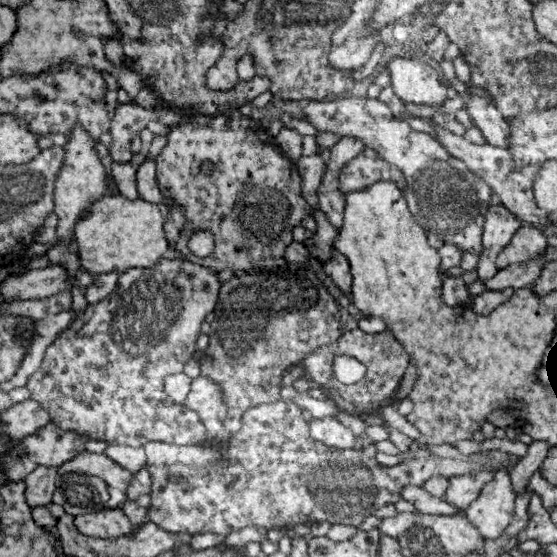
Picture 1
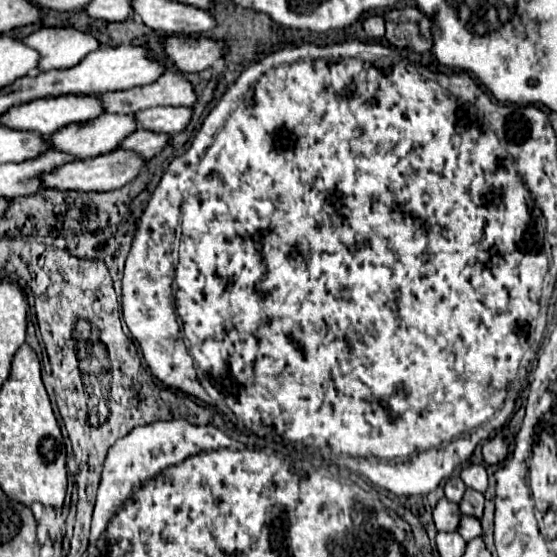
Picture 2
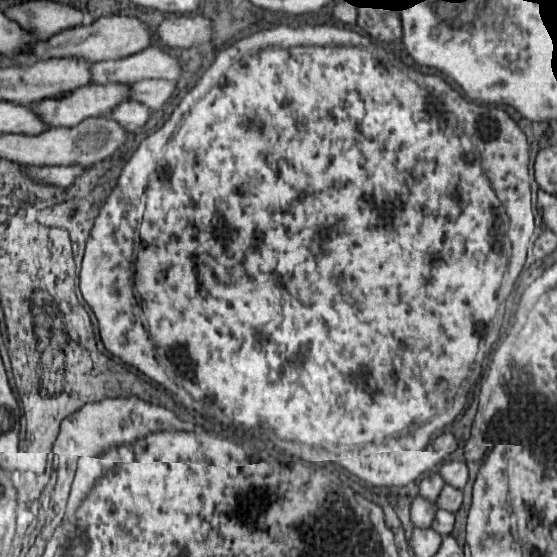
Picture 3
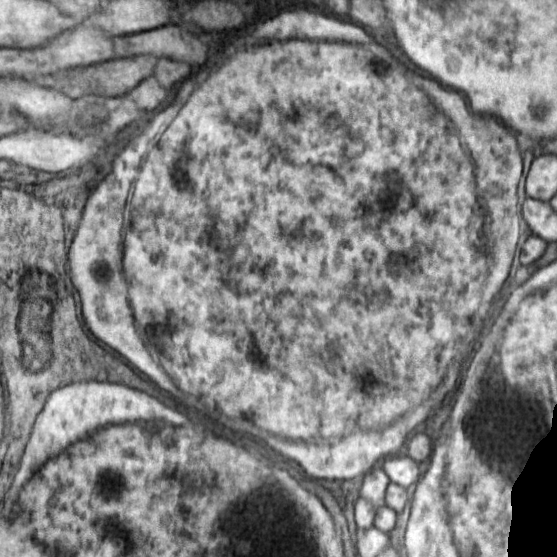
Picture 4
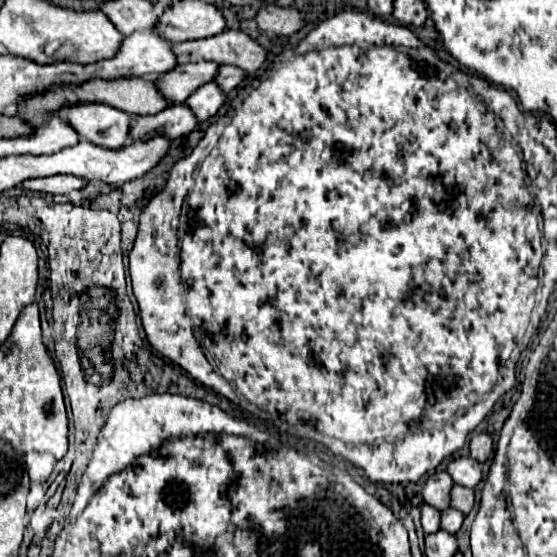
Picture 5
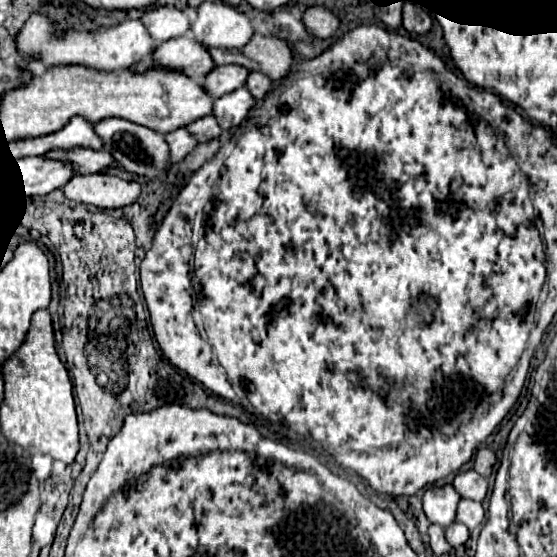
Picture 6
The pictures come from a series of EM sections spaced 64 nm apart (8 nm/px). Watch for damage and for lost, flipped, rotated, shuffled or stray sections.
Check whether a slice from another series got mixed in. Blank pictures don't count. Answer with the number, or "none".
1

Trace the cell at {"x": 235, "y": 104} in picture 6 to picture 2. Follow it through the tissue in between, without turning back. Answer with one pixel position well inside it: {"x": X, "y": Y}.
{"x": 149, "y": 144}

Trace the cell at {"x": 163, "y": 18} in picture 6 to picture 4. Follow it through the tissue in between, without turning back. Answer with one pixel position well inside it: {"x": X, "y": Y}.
{"x": 77, "y": 3}

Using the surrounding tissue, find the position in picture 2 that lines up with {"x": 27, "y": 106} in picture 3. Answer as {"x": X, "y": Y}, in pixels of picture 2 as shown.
{"x": 57, "y": 135}

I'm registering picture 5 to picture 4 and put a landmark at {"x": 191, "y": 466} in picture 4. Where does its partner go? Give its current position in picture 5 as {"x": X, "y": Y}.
{"x": 255, "y": 474}

